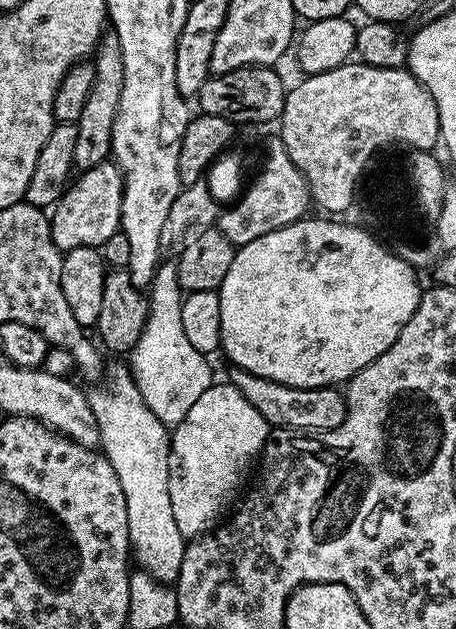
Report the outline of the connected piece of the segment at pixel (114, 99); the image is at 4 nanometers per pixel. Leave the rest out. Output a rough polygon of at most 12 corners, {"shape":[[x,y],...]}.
{"shape":[[106,32],[91,55],[94,85],[74,123],[72,165],[109,161],[122,100],[122,48]]}

